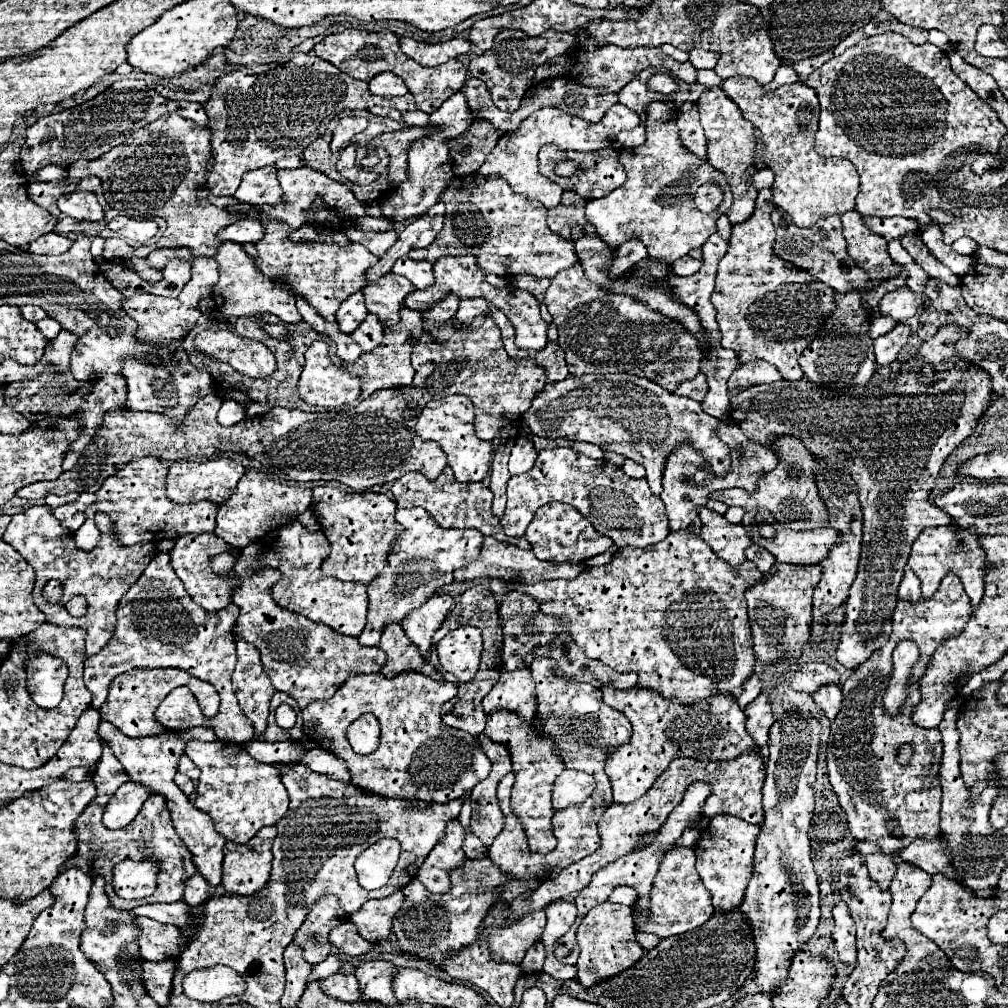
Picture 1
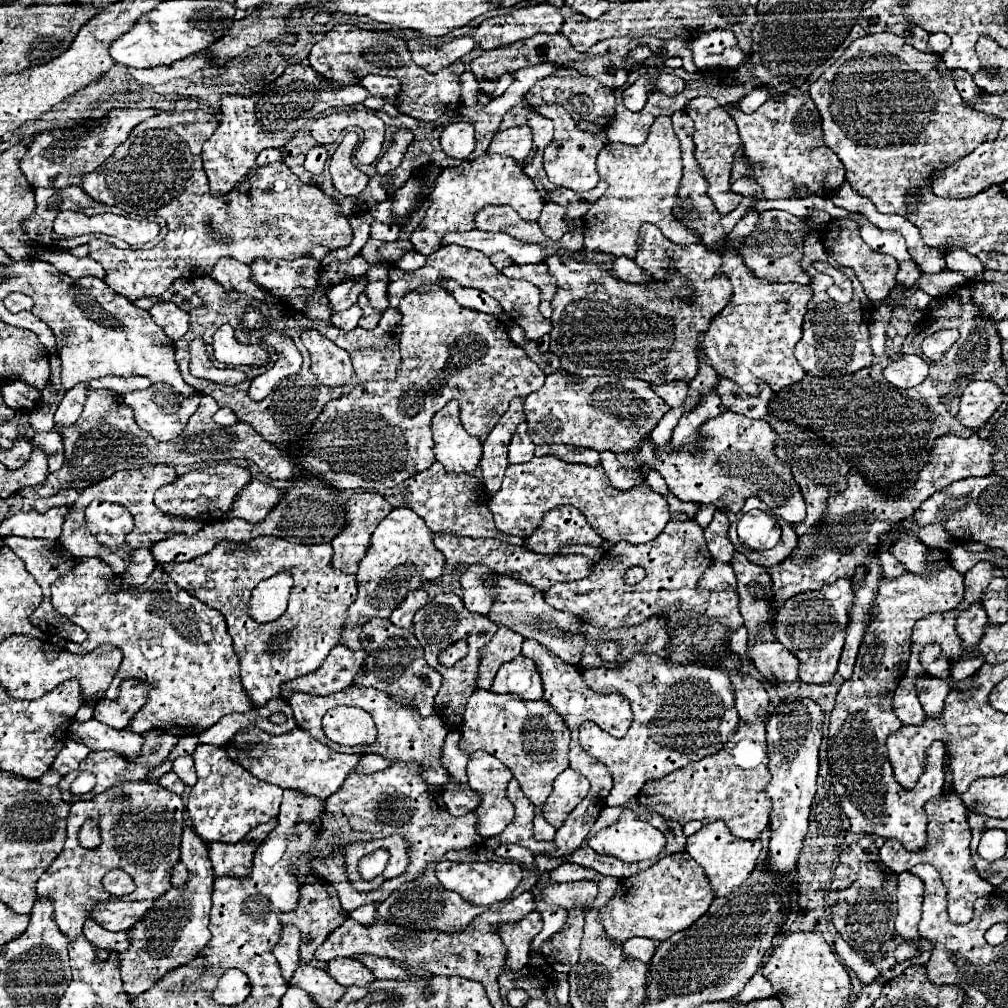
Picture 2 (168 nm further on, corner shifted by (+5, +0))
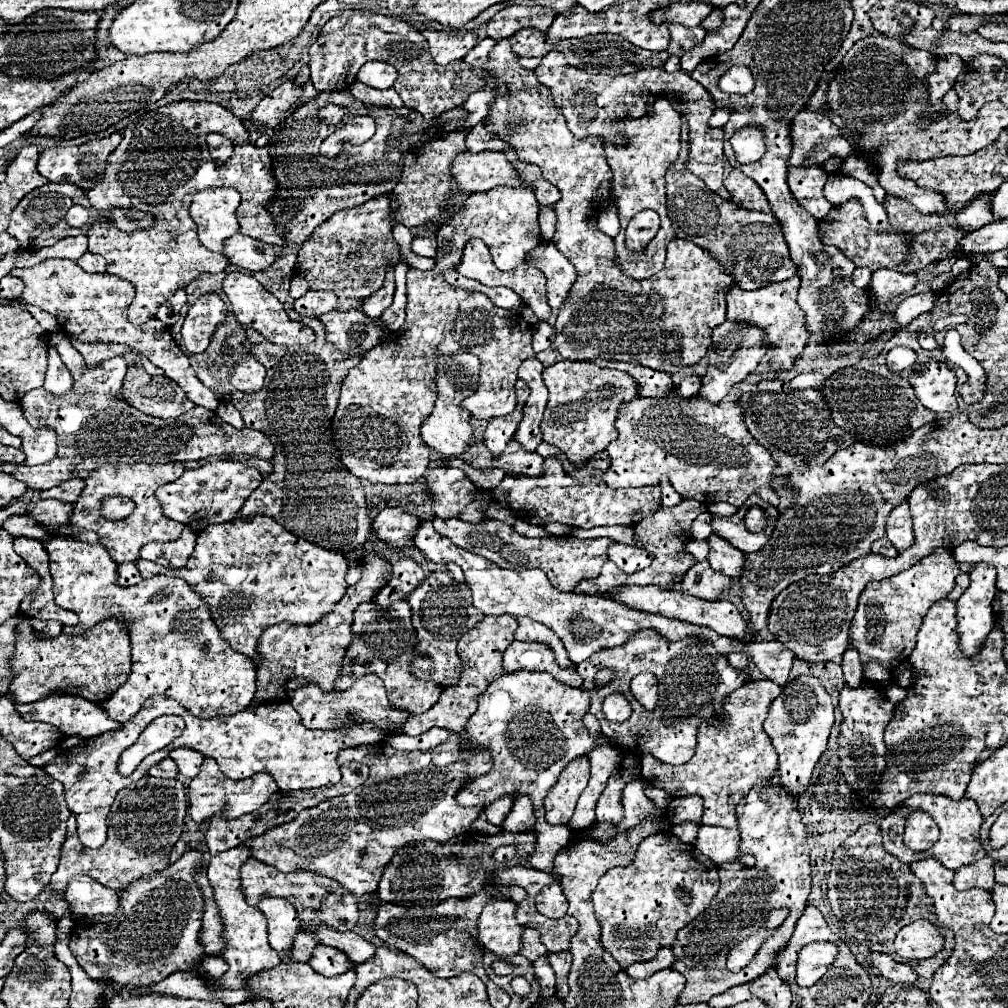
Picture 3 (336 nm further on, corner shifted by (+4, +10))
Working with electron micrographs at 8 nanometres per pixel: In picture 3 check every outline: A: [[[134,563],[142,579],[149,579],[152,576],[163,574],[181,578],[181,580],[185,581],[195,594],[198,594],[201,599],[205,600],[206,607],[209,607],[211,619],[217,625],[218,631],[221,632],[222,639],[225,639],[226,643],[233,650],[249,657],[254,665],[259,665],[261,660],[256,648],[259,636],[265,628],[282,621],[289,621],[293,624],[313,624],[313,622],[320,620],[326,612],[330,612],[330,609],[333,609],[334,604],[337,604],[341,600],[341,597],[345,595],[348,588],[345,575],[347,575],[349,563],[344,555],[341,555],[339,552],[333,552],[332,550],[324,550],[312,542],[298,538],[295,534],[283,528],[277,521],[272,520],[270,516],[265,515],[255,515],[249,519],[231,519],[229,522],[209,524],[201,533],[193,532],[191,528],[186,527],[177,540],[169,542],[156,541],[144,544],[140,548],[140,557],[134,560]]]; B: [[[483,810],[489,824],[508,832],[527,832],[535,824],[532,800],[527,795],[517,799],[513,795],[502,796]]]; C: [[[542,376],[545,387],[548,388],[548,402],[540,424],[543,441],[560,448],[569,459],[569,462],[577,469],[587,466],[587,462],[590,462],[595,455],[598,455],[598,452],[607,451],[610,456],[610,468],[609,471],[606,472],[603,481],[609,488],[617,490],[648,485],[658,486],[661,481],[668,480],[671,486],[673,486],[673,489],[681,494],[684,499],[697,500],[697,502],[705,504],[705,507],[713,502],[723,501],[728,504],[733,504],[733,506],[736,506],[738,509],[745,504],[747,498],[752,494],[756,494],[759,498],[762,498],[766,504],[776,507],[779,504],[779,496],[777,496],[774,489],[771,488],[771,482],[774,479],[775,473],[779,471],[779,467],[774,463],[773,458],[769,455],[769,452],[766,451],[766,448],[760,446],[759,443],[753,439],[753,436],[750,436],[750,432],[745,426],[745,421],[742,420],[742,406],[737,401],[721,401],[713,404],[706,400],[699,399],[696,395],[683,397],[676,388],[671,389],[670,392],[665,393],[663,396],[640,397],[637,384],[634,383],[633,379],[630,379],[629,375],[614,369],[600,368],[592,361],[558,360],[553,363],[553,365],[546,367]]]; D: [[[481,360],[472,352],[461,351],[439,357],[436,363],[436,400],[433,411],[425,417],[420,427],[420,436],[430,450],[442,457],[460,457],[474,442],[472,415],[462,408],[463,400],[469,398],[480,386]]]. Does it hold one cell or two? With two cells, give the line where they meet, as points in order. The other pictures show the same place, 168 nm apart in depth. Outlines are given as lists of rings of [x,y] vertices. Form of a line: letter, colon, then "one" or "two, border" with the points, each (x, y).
A: two, border (198, 533), (194, 548), (187, 562), (180, 568), (165, 567), (152, 560), (140, 557)
B: two, border (514, 799), (510, 810), (504, 817), (502, 827)
C: two, border (639, 397), (625, 400), (618, 407), (615, 419), (617, 437), (606, 450)
D: one

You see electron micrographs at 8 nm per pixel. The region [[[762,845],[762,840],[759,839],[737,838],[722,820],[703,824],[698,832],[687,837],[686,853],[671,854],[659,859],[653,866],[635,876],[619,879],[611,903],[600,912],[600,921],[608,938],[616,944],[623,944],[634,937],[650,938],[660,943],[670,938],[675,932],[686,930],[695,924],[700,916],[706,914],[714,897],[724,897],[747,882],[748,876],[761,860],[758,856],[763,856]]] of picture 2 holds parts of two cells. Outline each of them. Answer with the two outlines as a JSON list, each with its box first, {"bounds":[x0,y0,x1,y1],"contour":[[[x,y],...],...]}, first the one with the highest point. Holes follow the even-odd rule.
[{"bounds":[686,820,763,897],"contour":[[[722,820],[703,824],[700,830],[687,837],[686,854],[692,857],[704,871],[715,897],[724,897],[730,894],[744,882],[754,871],[757,863],[763,856],[762,840],[745,840],[737,838]]]},{"bounds":[600,853,714,944],"contour":[[[675,853],[659,859],[635,876],[619,879],[611,903],[600,912],[600,921],[608,938],[616,944],[634,937],[650,938],[660,943],[695,924],[706,914],[714,897],[700,865],[686,853]]]}]

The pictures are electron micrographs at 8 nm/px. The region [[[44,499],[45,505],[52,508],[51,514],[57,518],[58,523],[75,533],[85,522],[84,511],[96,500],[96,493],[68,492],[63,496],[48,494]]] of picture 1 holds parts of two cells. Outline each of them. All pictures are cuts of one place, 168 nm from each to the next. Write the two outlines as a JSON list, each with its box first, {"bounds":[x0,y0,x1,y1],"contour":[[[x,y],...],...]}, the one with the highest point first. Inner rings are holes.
[{"bounds":[45,492,80,509],"contour":[[[68,492],[63,496],[56,496],[56,494],[48,494],[45,499],[45,505],[49,506],[49,508],[55,509],[65,504],[67,502],[71,502],[72,500],[77,499],[80,496],[78,492]]]},{"bounds":[51,492,96,533],"contour":[[[82,492],[77,499],[52,509],[51,514],[57,518],[58,523],[61,523],[61,526],[64,526],[66,530],[75,533],[85,522],[86,516],[84,511],[95,500],[96,493]]]}]

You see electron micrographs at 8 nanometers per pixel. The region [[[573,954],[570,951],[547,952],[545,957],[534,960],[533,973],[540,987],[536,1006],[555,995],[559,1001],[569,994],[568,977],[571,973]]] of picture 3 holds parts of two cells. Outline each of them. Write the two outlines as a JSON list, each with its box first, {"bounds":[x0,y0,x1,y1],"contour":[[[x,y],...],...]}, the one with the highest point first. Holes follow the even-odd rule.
[{"bounds":[545,951,573,1001],"contour":[[[570,951],[547,952],[545,957],[556,976],[555,997],[559,1001],[564,1001],[570,991],[568,977],[571,973],[573,954]]]},{"bounds":[532,957,556,1006],"contour":[[[546,957],[534,960],[532,963],[533,973],[540,987],[540,995],[538,997],[536,1006],[540,1006],[544,1000],[555,995],[556,991],[556,976],[553,969],[550,968],[550,964]]]}]

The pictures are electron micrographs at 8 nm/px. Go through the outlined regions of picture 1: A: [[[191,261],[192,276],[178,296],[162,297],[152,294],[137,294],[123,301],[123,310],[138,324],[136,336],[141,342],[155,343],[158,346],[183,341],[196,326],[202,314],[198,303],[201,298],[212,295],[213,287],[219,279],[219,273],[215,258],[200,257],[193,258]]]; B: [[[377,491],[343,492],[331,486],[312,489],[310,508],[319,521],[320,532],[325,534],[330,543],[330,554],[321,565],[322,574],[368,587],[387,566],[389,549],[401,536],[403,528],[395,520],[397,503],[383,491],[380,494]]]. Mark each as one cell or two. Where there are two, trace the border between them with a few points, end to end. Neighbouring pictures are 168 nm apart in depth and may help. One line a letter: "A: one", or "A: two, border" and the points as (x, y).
A: one
B: one

